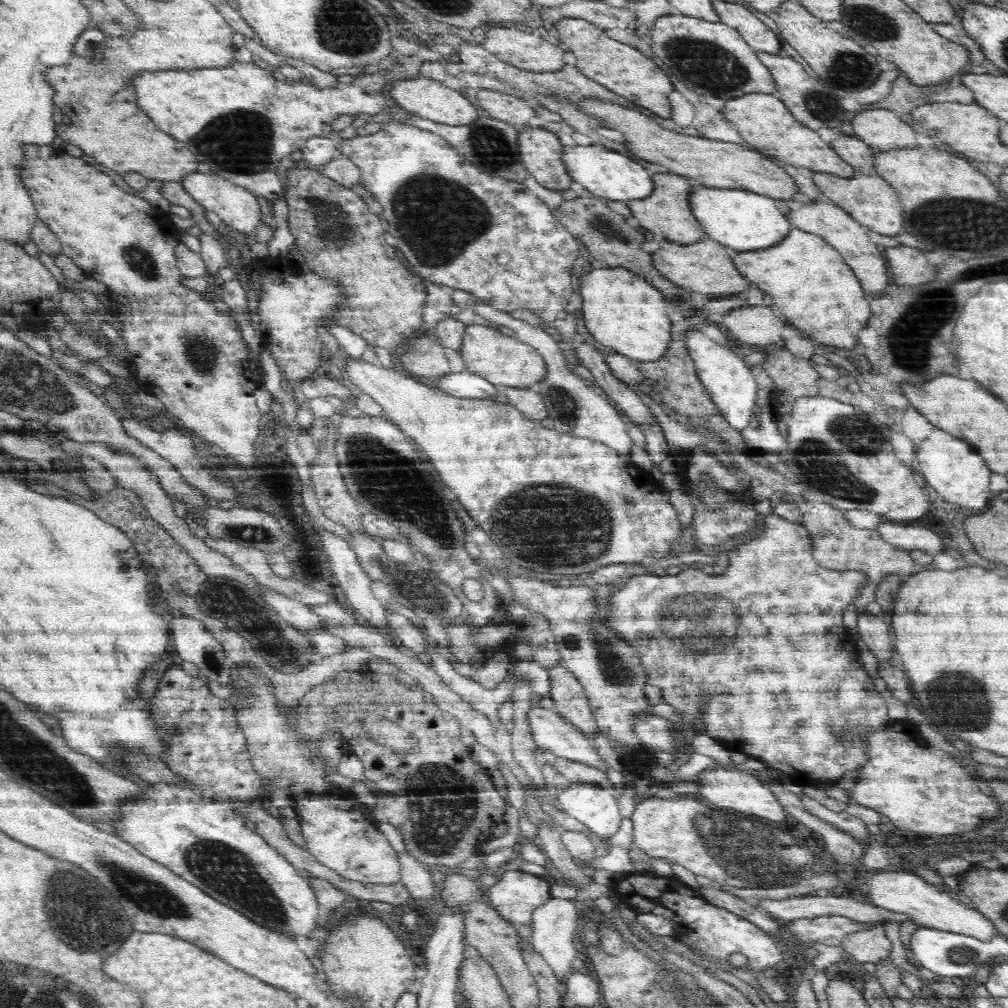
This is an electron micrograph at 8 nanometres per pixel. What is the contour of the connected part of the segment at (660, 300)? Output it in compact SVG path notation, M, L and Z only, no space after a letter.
M594 268L576 280L582 296L582 314L585 326L596 341L616 353L638 363L658 361L672 343L672 321L666 313L668 302L664 295L639 273L628 268Z

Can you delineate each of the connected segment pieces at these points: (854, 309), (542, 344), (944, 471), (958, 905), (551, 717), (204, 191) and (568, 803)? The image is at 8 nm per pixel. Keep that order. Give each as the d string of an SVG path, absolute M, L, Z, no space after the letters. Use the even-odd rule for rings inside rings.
M792 229L774 246L759 251L739 251L734 263L744 278L776 298L776 306L784 318L816 345L854 348L858 344L858 330L873 315L855 272L821 236Z
M456 289L451 298L457 308L473 310L476 314L491 320L496 327L506 326L506 328L512 329L517 340L532 346L540 353L548 368L548 374L544 380L534 383L530 388L540 394L548 416L557 422L557 428L562 428L562 433L607 444L612 447L612 450L618 452L620 458L632 462L630 448L633 443L620 414L614 410L614 406L610 406L612 402L599 389L587 386L580 376L575 376L575 372L568 370L565 357L550 334L546 334L540 326L532 326L526 321L512 317L511 313L492 308L492 305L485 303L484 300L472 293Z
M934 430L915 452L918 460L918 470L920 474L928 480L928 484L948 502L952 502L954 506L962 504L958 502L958 498L962 498L966 502L968 498L968 506L965 510L976 508L983 509L988 506L992 492L990 492L990 468L984 464L985 460L980 456L978 451L974 452L966 442L950 436L944 430ZM956 462L968 462L968 466L956 466Z
M880 871L880 874L876 874L874 878L870 878L866 882L858 882L858 884L864 884L862 890L870 892L870 900L874 902L875 906L885 908L890 912L907 914L920 927L964 934L982 942L988 942L998 936L997 928L992 921L977 908L968 907L951 893L947 894L947 892L937 890L935 886L914 872Z
M534 700L527 712L527 719L537 748L550 750L557 757L584 763L604 772L610 767L598 755L593 741L555 710L543 709Z
M198 171L189 173L181 180L185 191L188 192L196 202L201 204L205 210L215 212L224 224L244 234L244 236L256 236L256 228L264 222L262 220L262 208L258 205L256 195L248 192L243 187L222 179L216 172L212 174L200 173Z
M572 782L553 801L600 840L608 841L620 829L623 818L618 809L618 795L611 786Z

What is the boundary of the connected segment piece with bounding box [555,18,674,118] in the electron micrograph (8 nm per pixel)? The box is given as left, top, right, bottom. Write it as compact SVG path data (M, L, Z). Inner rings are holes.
M564 18L555 23L559 38L577 58L577 67L612 94L654 112L662 118L671 118L670 94L674 87L662 69L631 44L610 39L605 29L584 19Z

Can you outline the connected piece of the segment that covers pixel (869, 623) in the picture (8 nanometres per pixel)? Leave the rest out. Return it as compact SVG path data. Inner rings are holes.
M862 612L858 615L857 638L864 642L879 661L890 661L892 649L892 634L885 624L881 614L871 615Z

